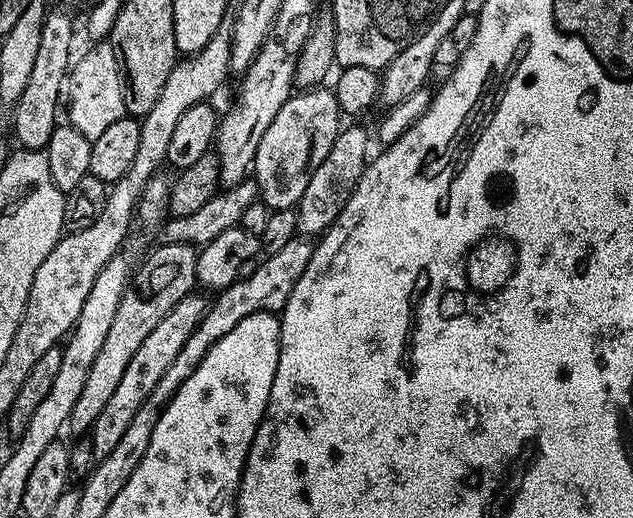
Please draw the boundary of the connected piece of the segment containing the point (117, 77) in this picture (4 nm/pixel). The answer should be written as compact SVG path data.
M108 40L95 41L91 46L93 48L88 49L80 58L78 56L69 69L66 80L66 108L68 104L69 125L75 127L92 143L111 123L120 120L126 114L126 110L125 80L115 48Z

